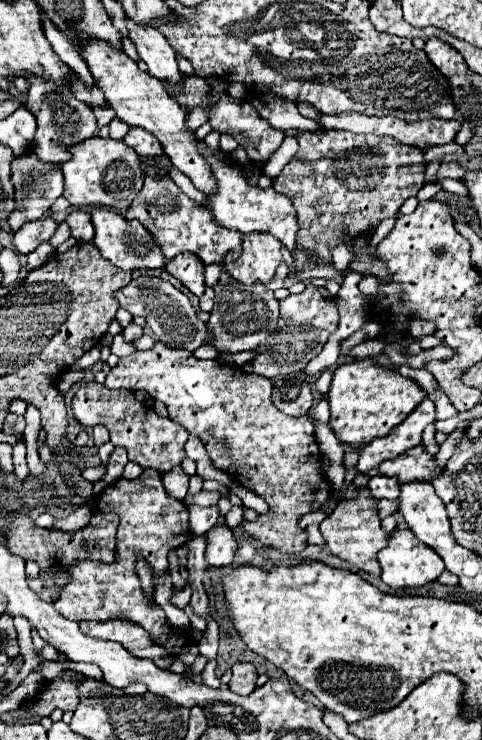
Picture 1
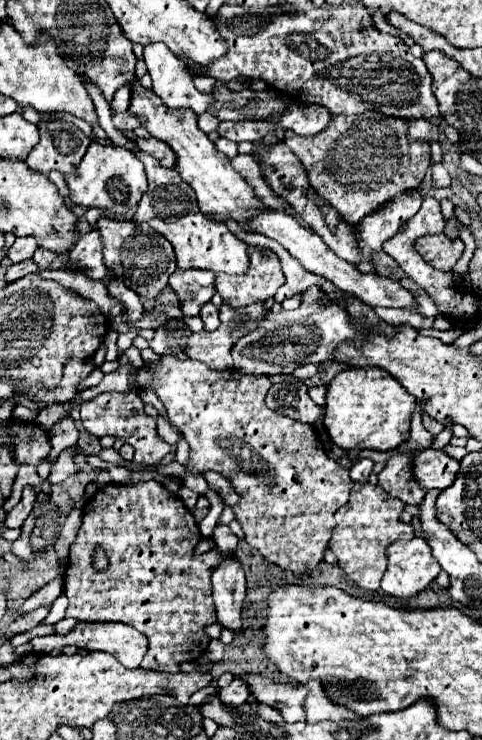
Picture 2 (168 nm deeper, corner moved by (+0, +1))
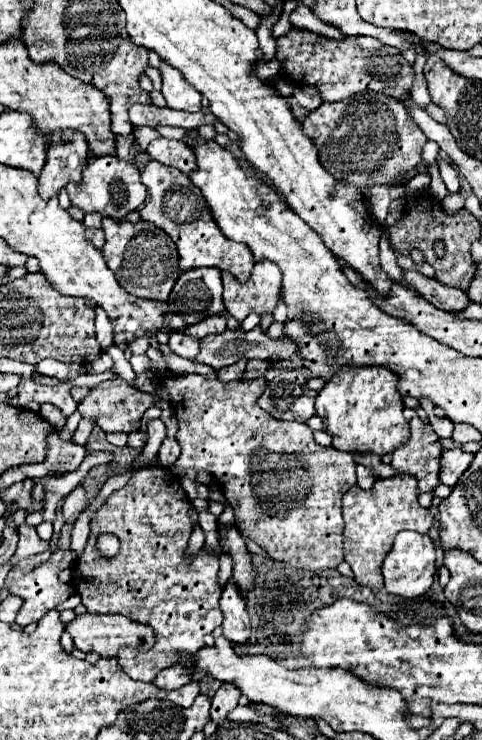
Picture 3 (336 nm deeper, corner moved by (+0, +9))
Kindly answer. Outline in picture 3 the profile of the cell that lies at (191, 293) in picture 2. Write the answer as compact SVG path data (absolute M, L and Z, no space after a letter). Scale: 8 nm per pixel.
M197 267L179 275L167 303L191 325L225 309L221 289L221 271L217 267Z

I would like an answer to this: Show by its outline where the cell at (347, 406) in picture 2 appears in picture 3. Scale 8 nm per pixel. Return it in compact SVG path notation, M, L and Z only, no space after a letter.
M343 367L327 381L327 385L321 389L317 397L315 409L317 409L317 415L323 417L325 429L333 437L335 449L347 451L347 453L371 451L377 455L385 455L385 453L391 453L397 445L407 441L409 423L403 417L405 407L403 407L401 393L397 391L397 383L399 383L399 377L395 377L395 373L391 373L391 369L387 367Z

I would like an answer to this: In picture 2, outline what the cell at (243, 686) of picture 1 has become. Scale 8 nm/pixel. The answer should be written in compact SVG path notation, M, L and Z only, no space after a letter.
M237 677L231 681L229 687L219 689L219 701L229 709L241 707L243 703L247 703L247 697L249 697L249 687L243 681L239 681Z

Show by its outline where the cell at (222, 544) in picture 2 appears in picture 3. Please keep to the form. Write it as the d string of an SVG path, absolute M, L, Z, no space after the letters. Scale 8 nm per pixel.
M219 545L219 547L221 547L221 557L219 557L219 561L221 561L219 583L221 583L221 585L225 585L225 583L231 579L231 575L233 575L233 561L231 561L231 555L223 549L223 545Z

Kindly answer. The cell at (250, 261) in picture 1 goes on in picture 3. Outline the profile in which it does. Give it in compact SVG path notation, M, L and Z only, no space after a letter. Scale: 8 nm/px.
M267 259L255 263L253 273L245 283L241 283L235 275L227 271L223 271L221 275L223 303L237 321L243 321L251 311L259 315L271 313L279 301L283 275L279 267L275 267L275 263Z

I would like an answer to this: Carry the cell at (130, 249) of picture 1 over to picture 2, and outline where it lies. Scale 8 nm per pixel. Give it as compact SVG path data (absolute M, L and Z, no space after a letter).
M103 217L97 221L97 229L105 243L107 269L137 295L155 299L165 289L169 275L175 273L177 269L171 243L163 235L153 231L147 223L127 223L127 221L113 221Z

